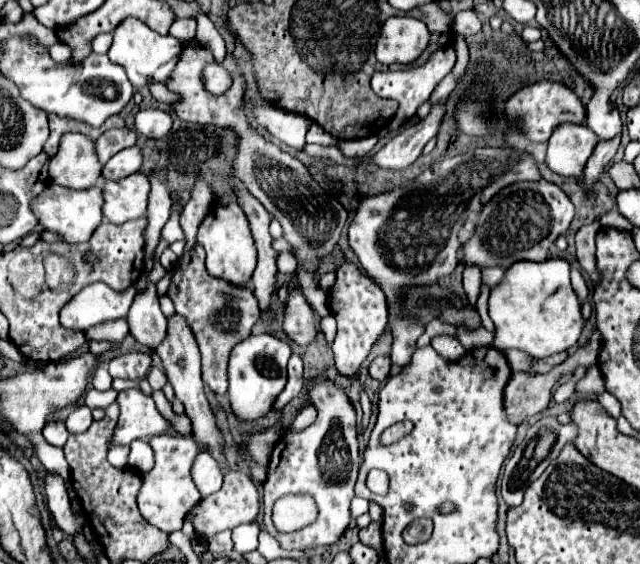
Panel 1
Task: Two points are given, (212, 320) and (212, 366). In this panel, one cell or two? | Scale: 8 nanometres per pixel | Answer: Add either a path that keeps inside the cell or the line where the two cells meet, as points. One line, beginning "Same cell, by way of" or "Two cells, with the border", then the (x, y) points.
Same cell, by way of (217, 360)

